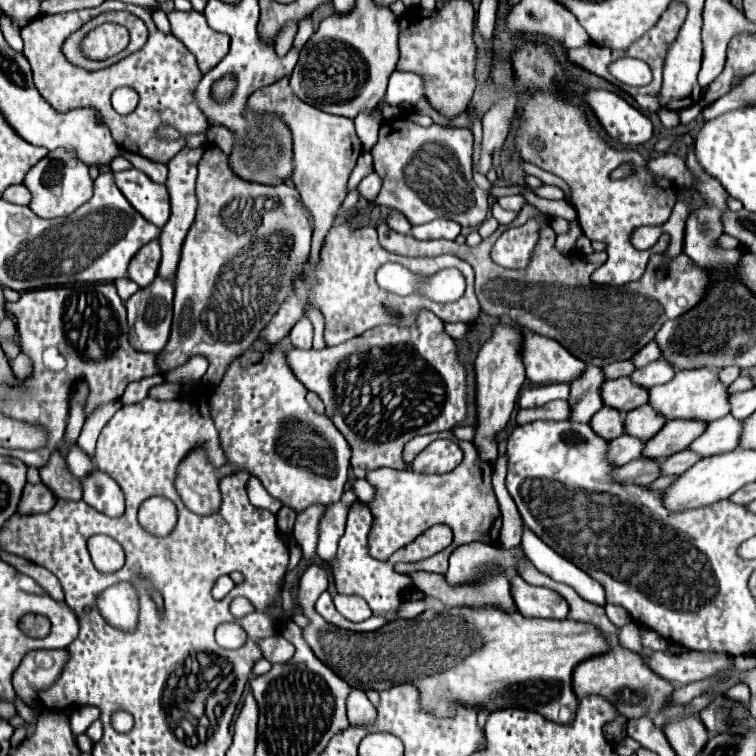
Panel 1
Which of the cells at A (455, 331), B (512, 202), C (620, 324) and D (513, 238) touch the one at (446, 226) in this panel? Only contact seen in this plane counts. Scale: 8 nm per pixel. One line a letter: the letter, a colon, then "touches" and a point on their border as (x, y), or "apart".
A: apart
B: apart
C: touches (431, 239)
D: apart

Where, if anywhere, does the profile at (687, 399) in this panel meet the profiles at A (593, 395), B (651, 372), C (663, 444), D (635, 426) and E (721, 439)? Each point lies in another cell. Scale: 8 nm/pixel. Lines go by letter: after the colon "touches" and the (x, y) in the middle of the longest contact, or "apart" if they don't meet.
A: apart
B: touches (663, 383)
C: touches (688, 418)
D: touches (657, 411)
E: touches (718, 419)

